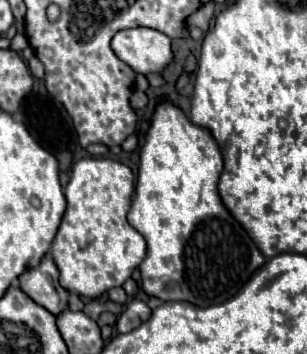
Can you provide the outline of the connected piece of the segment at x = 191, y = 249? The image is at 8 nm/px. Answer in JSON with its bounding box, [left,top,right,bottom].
[128,104,266,308]

